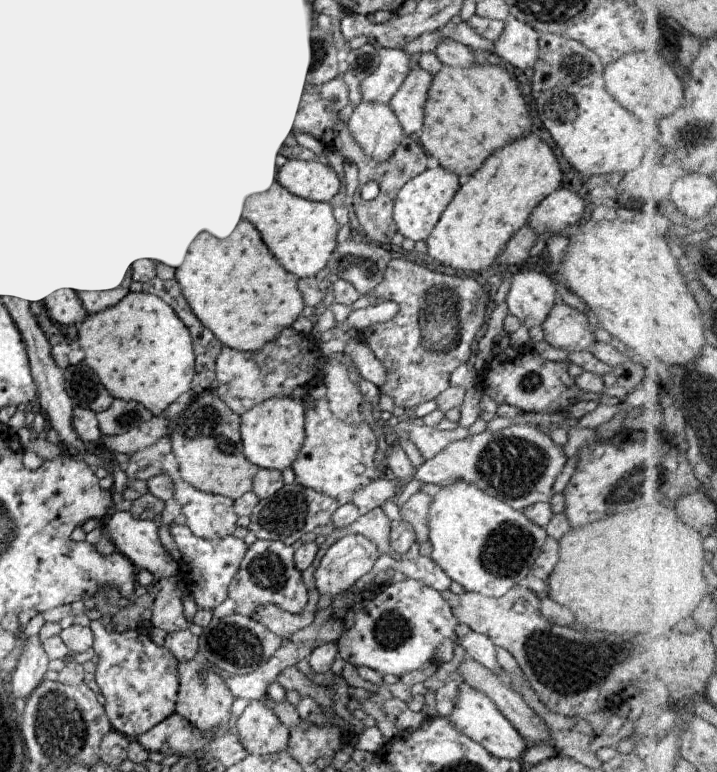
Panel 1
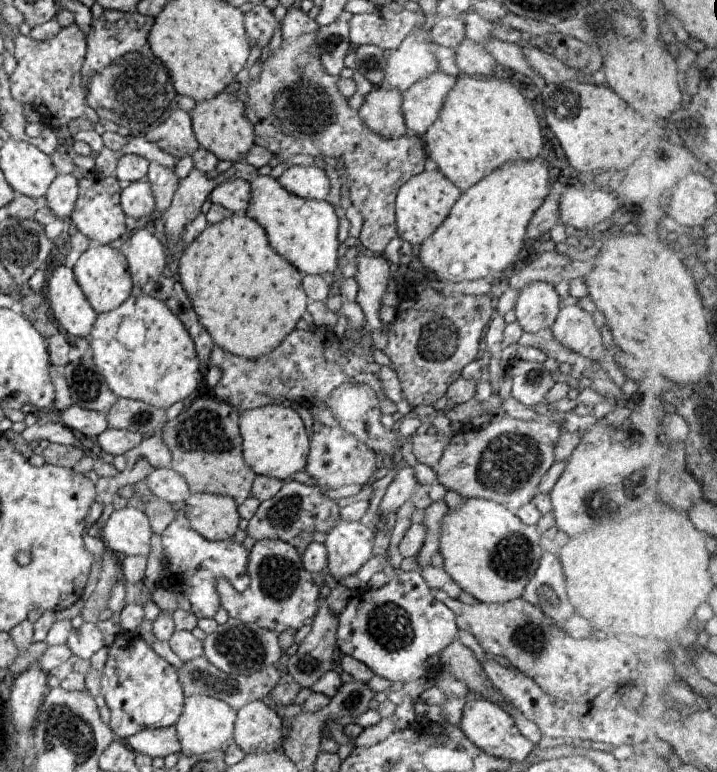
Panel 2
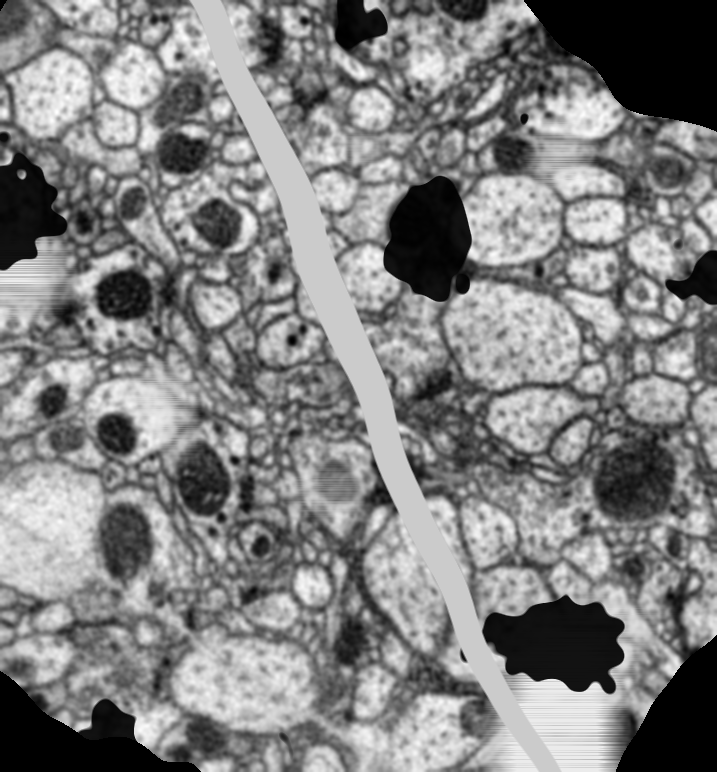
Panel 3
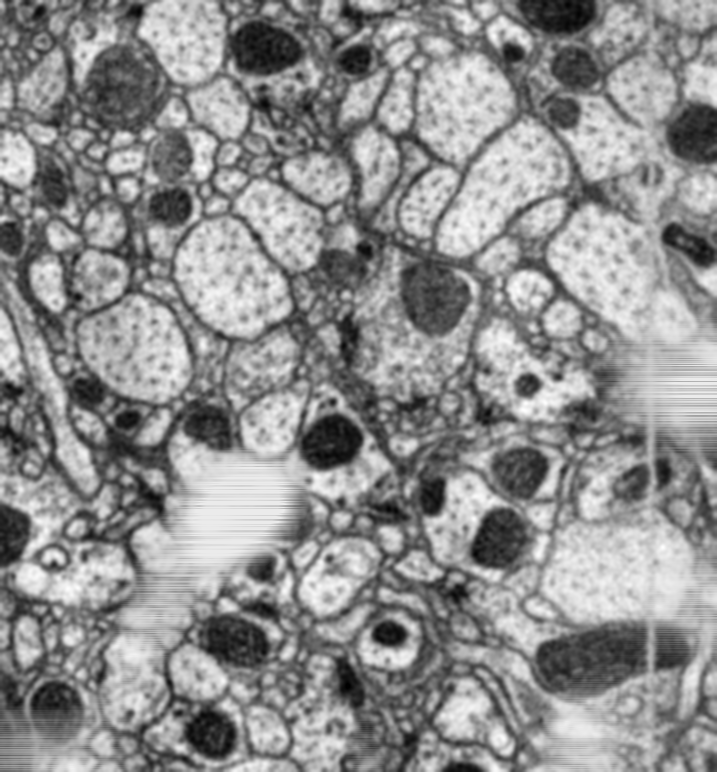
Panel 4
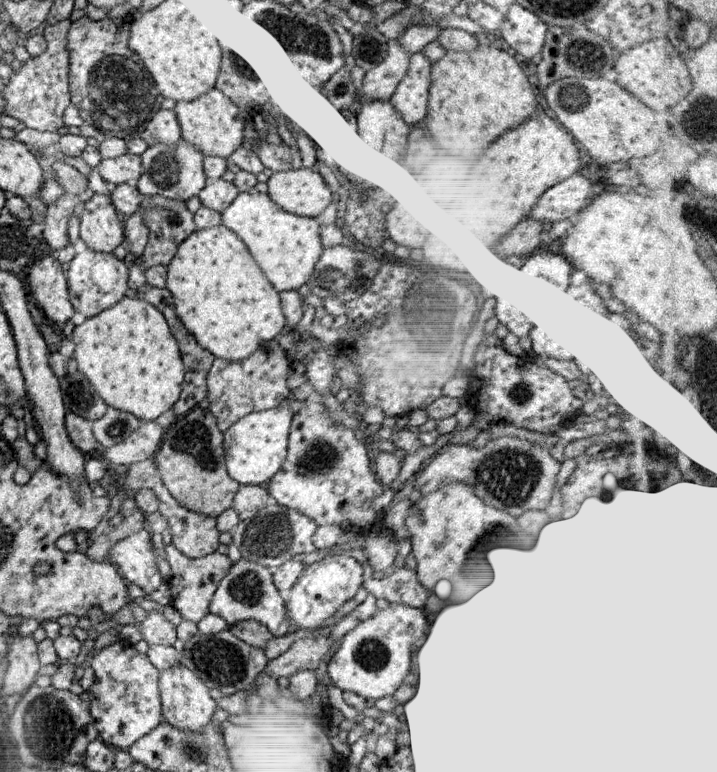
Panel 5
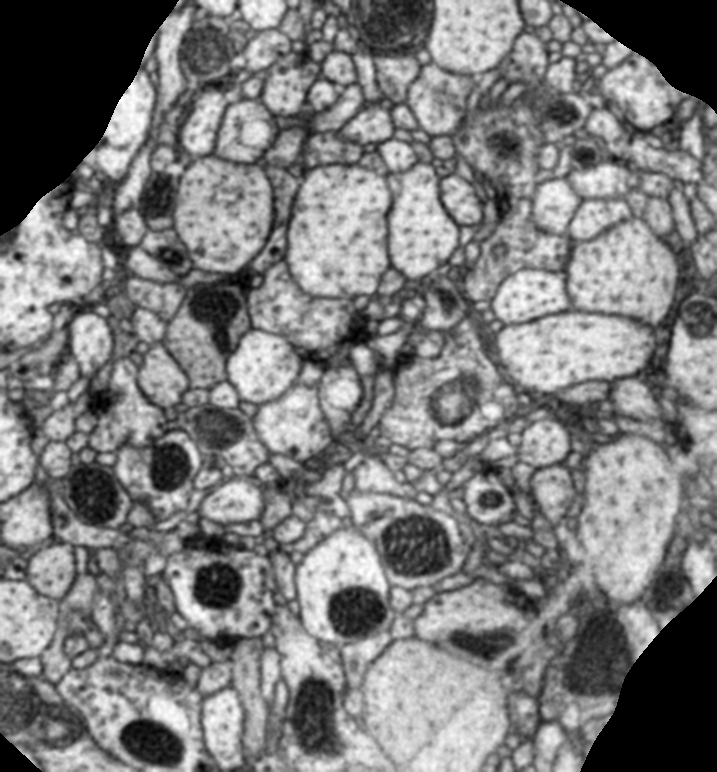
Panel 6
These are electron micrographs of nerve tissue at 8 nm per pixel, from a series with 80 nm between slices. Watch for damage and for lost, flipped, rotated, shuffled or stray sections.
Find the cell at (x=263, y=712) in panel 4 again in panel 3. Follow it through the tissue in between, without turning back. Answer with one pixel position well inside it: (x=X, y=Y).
(x=115, y=126)

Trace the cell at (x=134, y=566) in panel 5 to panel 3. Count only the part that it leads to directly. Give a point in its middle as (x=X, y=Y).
(x=370, y=110)

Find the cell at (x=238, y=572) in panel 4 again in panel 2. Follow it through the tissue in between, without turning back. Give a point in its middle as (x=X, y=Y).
(x=282, y=595)

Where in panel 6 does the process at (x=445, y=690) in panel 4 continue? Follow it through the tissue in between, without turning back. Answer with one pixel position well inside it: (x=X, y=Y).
(x=222, y=712)

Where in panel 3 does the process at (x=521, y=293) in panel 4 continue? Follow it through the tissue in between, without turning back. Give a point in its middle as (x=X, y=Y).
(x=312, y=587)

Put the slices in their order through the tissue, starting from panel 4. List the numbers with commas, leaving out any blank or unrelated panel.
4, 5, 1, 6, 2, 3

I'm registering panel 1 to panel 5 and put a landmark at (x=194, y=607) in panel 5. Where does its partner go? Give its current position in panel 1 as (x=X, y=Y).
(x=209, y=590)

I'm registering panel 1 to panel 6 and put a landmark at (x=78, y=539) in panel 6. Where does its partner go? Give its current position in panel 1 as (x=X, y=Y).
(x=257, y=689)

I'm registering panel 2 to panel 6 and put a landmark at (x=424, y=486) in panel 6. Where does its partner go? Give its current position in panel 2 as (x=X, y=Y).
(x=475, y=415)

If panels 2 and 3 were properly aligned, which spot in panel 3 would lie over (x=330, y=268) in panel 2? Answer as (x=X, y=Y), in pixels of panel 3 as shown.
(x=484, y=419)

